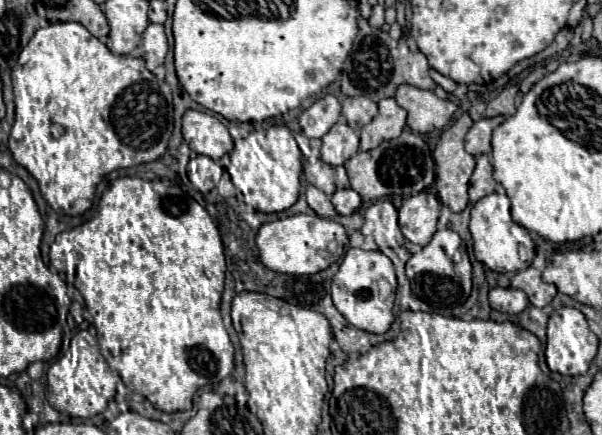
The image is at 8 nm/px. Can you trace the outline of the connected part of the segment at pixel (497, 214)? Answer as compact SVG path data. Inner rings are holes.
M492 193L482 197L472 207L470 219L470 233L474 241L474 257L490 267L496 273L510 273L522 271L532 265L534 259L534 241L522 225L518 225L510 215L510 199L500 193Z

